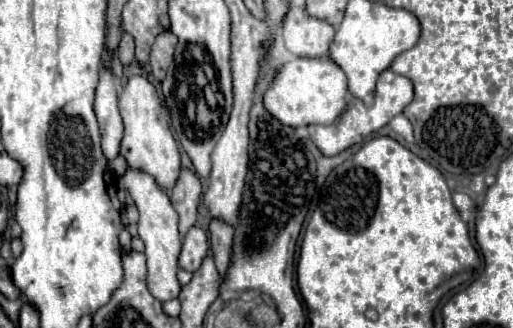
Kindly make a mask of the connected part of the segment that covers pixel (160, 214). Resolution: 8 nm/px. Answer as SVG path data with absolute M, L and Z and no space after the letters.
M126 169L126 173L120 177L120 185L130 193L130 197L136 203L136 209L140 213L138 219L138 237L146 245L146 259L148 259L148 287L150 293L158 301L176 299L180 293L180 283L176 279L178 271L178 255L180 255L180 235L178 235L178 213L174 211L170 197L164 189L158 187L156 179L146 175L138 169Z

